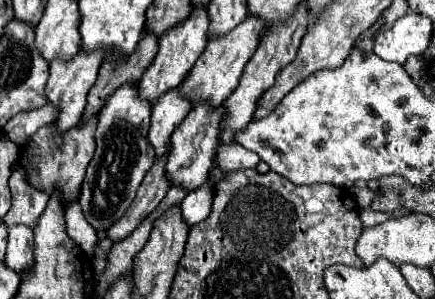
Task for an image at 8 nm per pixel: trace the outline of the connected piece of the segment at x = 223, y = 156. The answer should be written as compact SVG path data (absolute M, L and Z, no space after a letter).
M237 143L219 145L215 151L215 163L219 171L237 171L237 169L255 169L255 165L261 159L247 151L245 147L239 147Z

